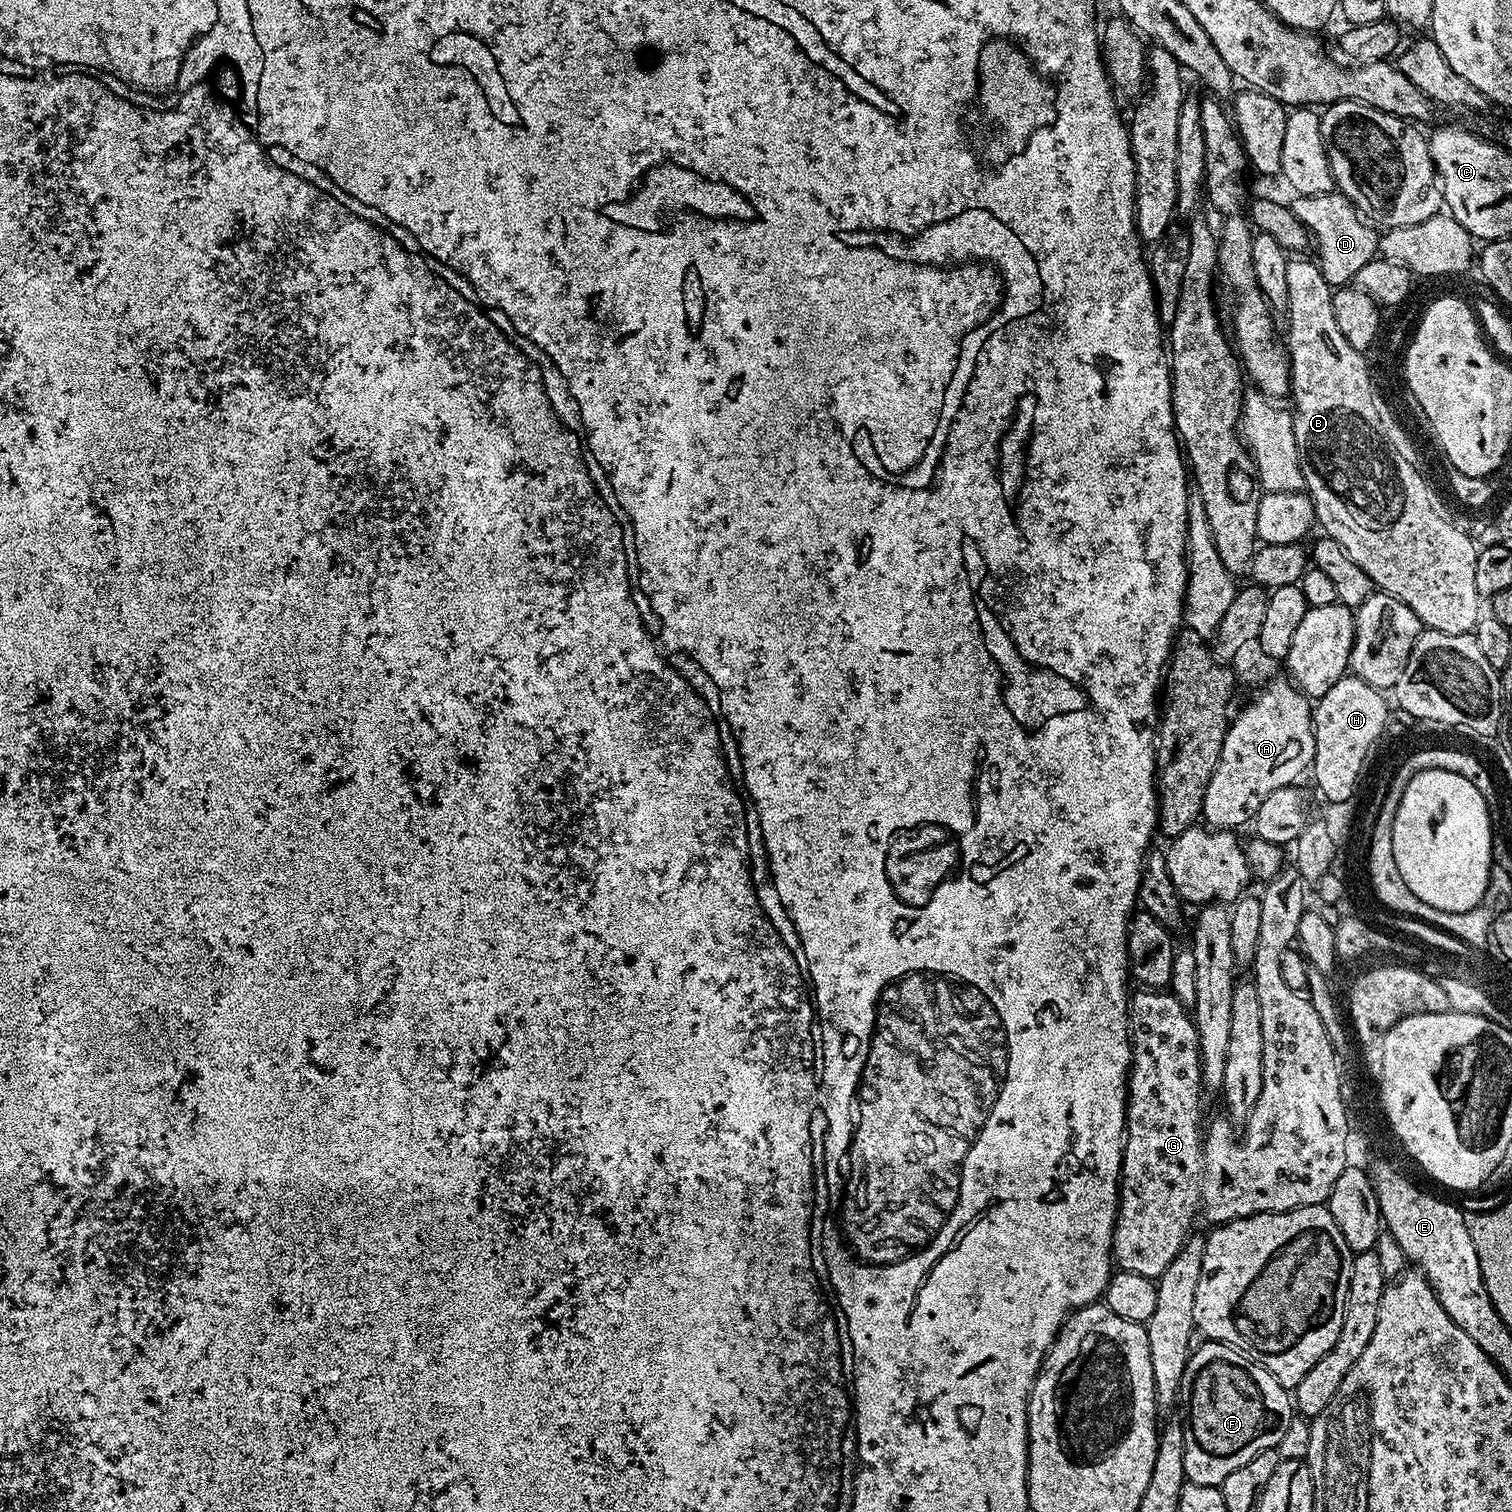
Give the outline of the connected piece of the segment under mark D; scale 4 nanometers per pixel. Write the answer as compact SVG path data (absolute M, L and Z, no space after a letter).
M1339 190L1323 192L1317 196L1297 195L1295 199L1296 201L1291 201L1291 210L1308 225L1314 237L1314 259L1322 270L1322 278L1326 278L1326 282L1333 286L1351 285L1358 270L1362 270L1366 262L1377 259L1380 246L1377 229L1371 223L1368 225L1366 221L1360 220L1364 218L1356 205L1346 199Z

